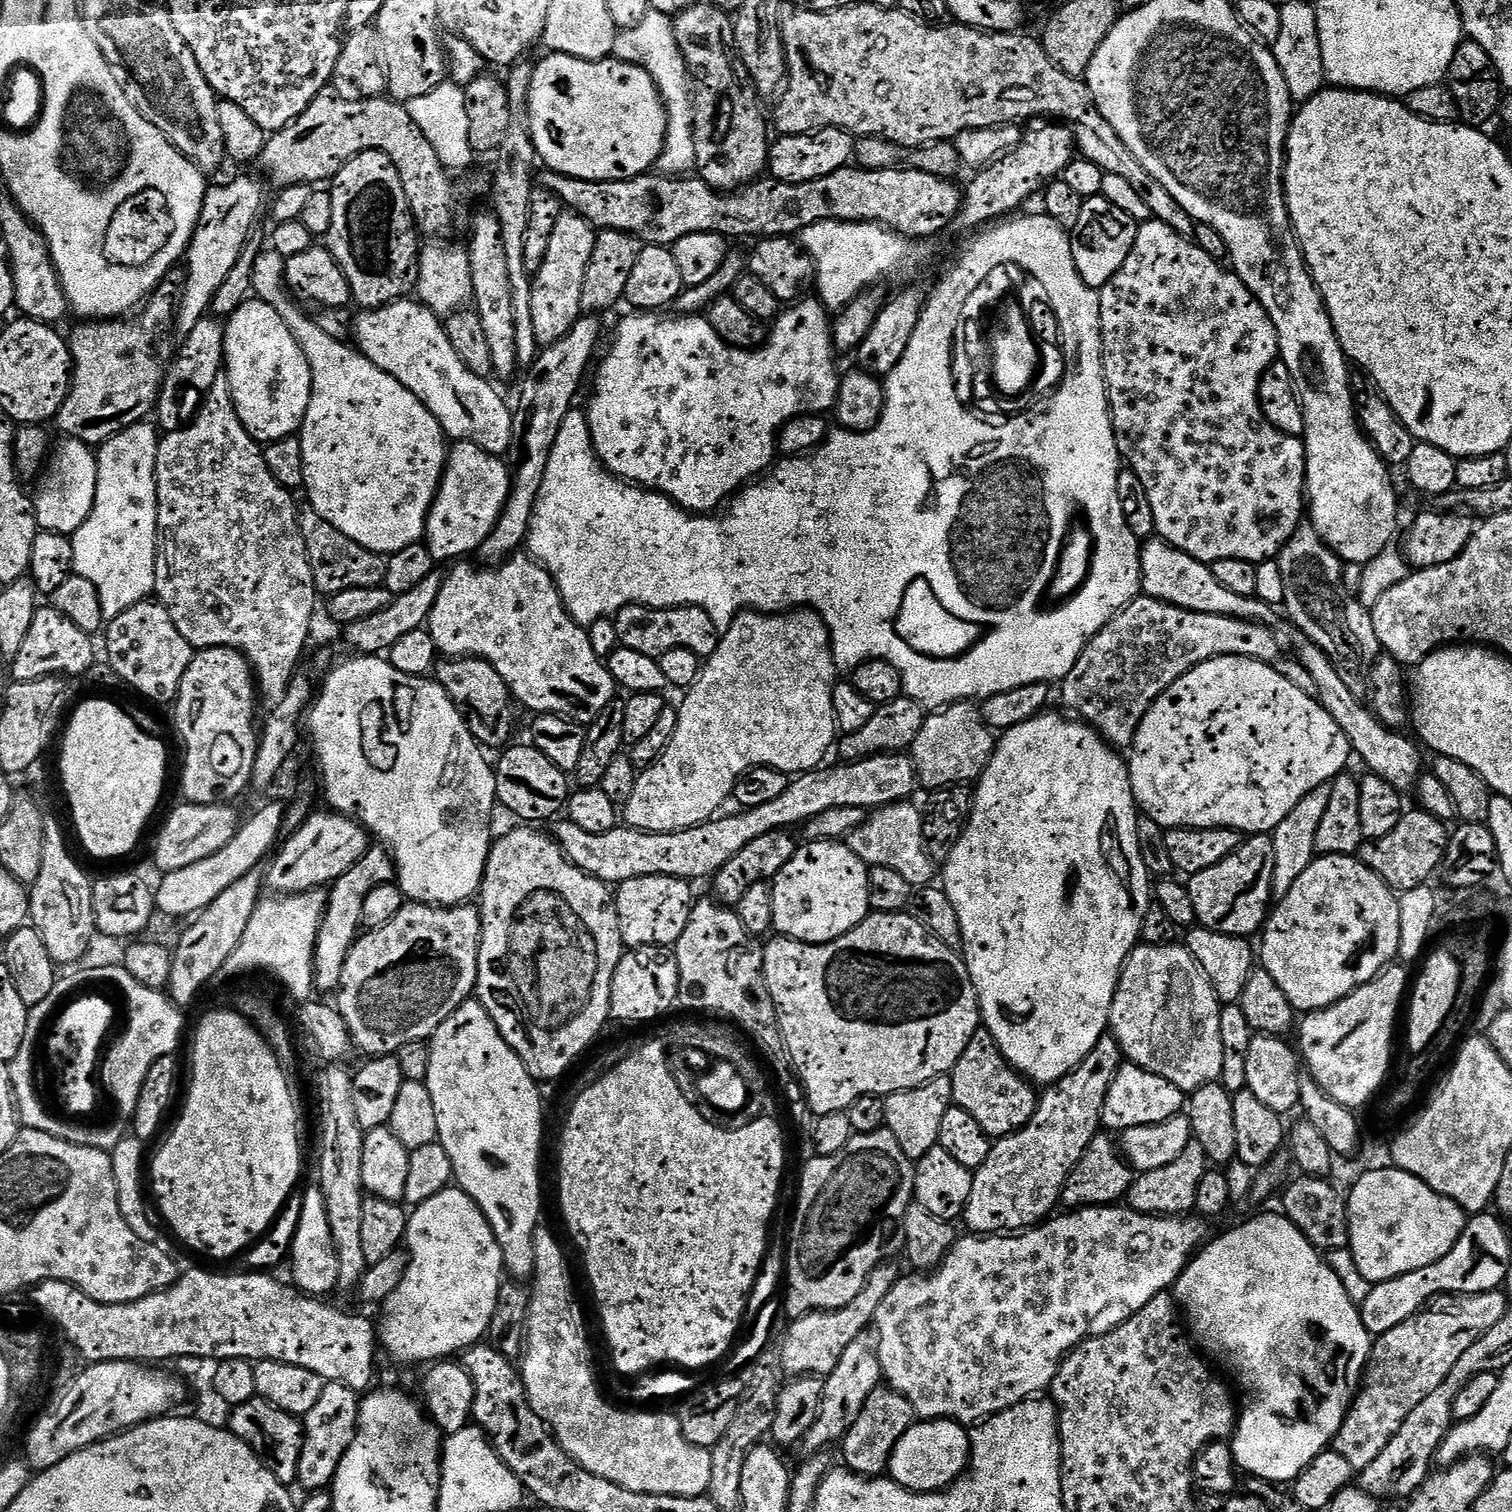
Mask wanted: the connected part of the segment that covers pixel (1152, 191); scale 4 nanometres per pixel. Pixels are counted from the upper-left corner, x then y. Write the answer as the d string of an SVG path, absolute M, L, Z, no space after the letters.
M858 2L854 6L839 8L833 12L811 12L805 8L793 7L781 16L780 29L782 30L786 62L788 63L786 87L779 93L778 99L775 101L777 104L774 128L775 131L777 128L777 133L780 136L797 136L798 134L814 132L818 128L840 128L843 132L851 132L856 138L881 136L883 140L889 140L892 144L901 144L904 148L922 148L925 144L955 141L958 134L962 134L971 128L1012 126L1020 122L1016 120L1032 120L1035 116L1048 116L1044 118L1051 118L1056 122L1067 122L1070 125L1076 138L1079 155L1083 159L1094 162L1094 166L1098 166L1105 173L1118 174L1118 178L1126 178L1126 182L1130 182L1130 186L1134 186L1134 191L1142 198L1142 202L1146 202L1146 206L1150 206L1152 219L1170 226L1170 230L1174 230L1179 236L1191 237L1193 235L1194 221L1192 216L1186 214L1186 210L1182 210L1182 206L1178 206L1178 202L1174 202L1174 198L1168 193L1166 186L1162 186L1162 182L1155 180L1142 166L1142 162L1138 162L1138 158L1134 158L1134 154L1130 154L1126 142L1122 142L1122 138L1118 138L1114 126L1110 126L1110 122L1106 122L1106 118L1102 118L1087 83L1081 77L1071 76L1061 70L1046 54L1043 43L1037 37L1035 40L1032 36L1020 36L1019 31L986 32L983 28L969 28L968 25L959 22L953 22L947 28L930 28L910 14L901 12L899 8L880 8L875 2L868 2L868 4Z

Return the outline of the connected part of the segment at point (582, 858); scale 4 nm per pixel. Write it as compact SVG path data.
M883 752L861 760L836 762L833 768L828 767L793 775L785 792L774 798L774 802L737 811L737 816L721 815L709 823L681 832L643 832L617 826L606 834L589 834L574 826L572 820L560 818L555 821L554 839L571 864L609 886L619 886L630 878L643 876L673 876L697 882L703 876L715 877L742 846L754 842L754 838L762 838L762 834L791 829L791 824L803 826L818 814L835 810L837 806L858 806L865 810L884 808L887 804L907 801L911 797L908 795L918 788L911 755L903 752Z

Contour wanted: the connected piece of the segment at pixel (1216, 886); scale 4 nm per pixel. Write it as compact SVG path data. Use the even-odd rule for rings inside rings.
M1252 834L1222 862L1187 877L1188 893L1194 902L1196 924L1227 936L1252 935L1263 929L1273 903L1274 842L1271 835Z

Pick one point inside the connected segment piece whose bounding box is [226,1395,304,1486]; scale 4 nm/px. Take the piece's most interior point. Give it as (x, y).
(277, 1438)

